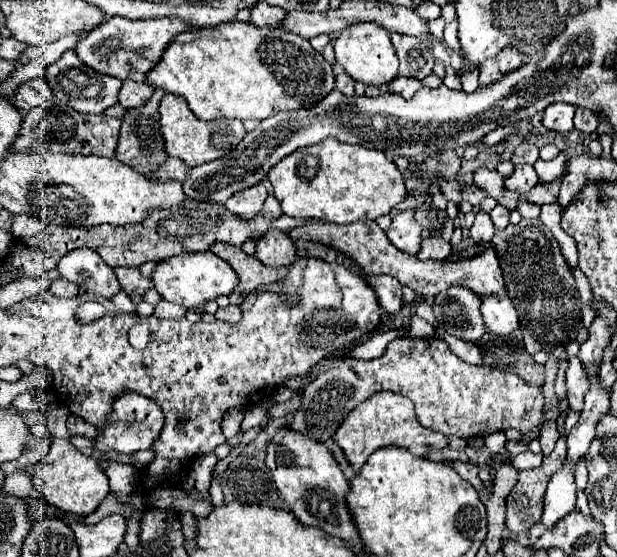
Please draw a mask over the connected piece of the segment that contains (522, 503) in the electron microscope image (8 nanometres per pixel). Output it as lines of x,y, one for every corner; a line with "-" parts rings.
560,438
552,454
544,456
544,464
536,470
520,470
518,482
506,498
506,528
512,536
528,532
544,510
544,492
554,472
564,466
568,458
566,440

